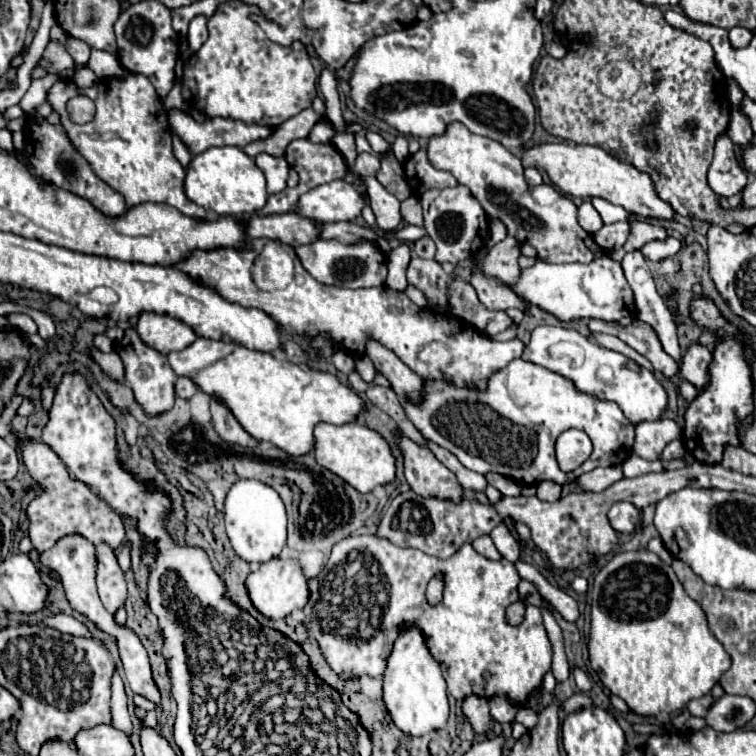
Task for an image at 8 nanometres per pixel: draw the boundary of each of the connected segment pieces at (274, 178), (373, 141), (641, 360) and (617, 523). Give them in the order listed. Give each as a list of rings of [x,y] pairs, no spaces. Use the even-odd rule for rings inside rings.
[[[258,153],[254,157],[256,165],[262,169],[268,181],[268,193],[280,193],[286,189],[286,179],[288,179],[288,163],[284,157],[274,157],[268,153]]]
[[[368,131],[368,133],[366,133],[366,141],[370,143],[370,147],[372,147],[372,151],[374,151],[374,153],[382,153],[382,151],[386,151],[386,149],[388,149],[388,145],[390,145],[390,143],[386,143],[386,141],[384,141],[384,137],[382,137],[382,135],[372,133],[372,131]]]
[[[592,333],[592,339],[598,341],[598,343],[600,343],[602,347],[606,347],[606,349],[612,349],[612,351],[618,351],[618,353],[626,355],[628,359],[636,361],[638,365],[642,365],[642,367],[646,367],[646,369],[652,369],[650,361],[648,361],[644,355],[636,353],[632,347],[628,347],[628,345],[626,345],[624,341],[620,341],[618,337],[614,337],[614,335],[604,335],[604,333]]]
[[[626,501],[614,503],[608,513],[608,519],[610,519],[612,529],[618,533],[632,533],[640,529],[640,511],[632,503],[626,503]]]

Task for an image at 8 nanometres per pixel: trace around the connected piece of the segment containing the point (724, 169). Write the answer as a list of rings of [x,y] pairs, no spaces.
[[[720,135],[716,141],[716,153],[708,169],[708,183],[720,197],[732,197],[748,183],[746,171],[742,171],[736,159],[734,143],[728,139],[728,135]]]

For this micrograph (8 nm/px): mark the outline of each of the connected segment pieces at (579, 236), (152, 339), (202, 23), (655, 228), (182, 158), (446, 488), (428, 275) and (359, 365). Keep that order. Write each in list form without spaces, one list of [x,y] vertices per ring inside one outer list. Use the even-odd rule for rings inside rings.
[[[450,123],[448,131],[440,137],[430,137],[430,143],[426,147],[428,159],[436,169],[448,171],[456,177],[460,185],[466,185],[472,195],[480,201],[482,209],[492,217],[506,225],[508,235],[518,239],[518,243],[528,243],[538,251],[538,259],[548,263],[590,263],[596,257],[606,255],[606,251],[592,239],[590,233],[586,233],[578,223],[578,207],[572,199],[564,197],[554,185],[542,183],[538,187],[530,187],[524,179],[524,167],[518,155],[502,147],[498,141],[492,141],[482,135],[470,133],[462,123]]]
[[[142,313],[138,317],[136,331],[148,347],[154,347],[162,355],[168,355],[170,351],[182,351],[196,339],[196,333],[182,321],[156,313]]]
[[[198,15],[198,17],[194,17],[194,19],[190,21],[190,29],[188,29],[186,39],[188,39],[188,47],[190,47],[192,53],[198,51],[198,47],[206,41],[206,35],[208,35],[206,21],[208,21],[208,19],[206,19],[204,15]]]
[[[630,219],[630,235],[628,241],[618,251],[612,251],[610,257],[621,263],[625,253],[633,250],[640,250],[640,247],[652,239],[664,239],[666,237],[666,229],[648,221],[640,221],[640,219]]]
[[[174,135],[174,157],[180,161],[180,165],[186,169],[188,167],[188,163],[190,163],[190,159],[192,159],[192,155],[190,155],[190,151],[186,149],[186,145]]]
[[[402,433],[396,435],[396,443],[402,449],[404,475],[414,493],[452,501],[462,499],[462,487],[456,481],[456,475],[444,467],[428,447],[414,443]]]
[[[412,255],[408,269],[406,269],[406,279],[410,285],[418,287],[426,295],[430,309],[434,311],[448,309],[448,297],[446,297],[448,275],[442,271],[440,263],[418,259],[416,255]]]
[[[368,357],[356,359],[356,371],[362,375],[364,381],[372,381],[374,375],[376,375],[376,367],[374,367],[374,363]]]

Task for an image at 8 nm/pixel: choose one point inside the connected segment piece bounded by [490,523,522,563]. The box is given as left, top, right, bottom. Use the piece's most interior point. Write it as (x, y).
(509, 548)

